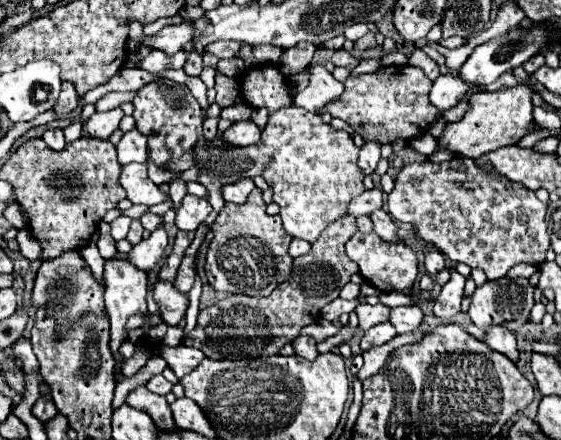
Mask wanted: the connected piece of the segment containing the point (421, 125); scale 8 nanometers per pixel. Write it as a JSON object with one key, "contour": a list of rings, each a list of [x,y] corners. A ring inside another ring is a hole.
{"contour":[[[382,67],[370,75],[348,77],[344,83],[344,93],[328,103],[324,111],[330,111],[332,117],[346,121],[356,133],[366,141],[378,139],[380,143],[392,143],[396,139],[416,139],[442,115],[438,107],[432,107],[428,91],[432,81],[418,67]]]}

